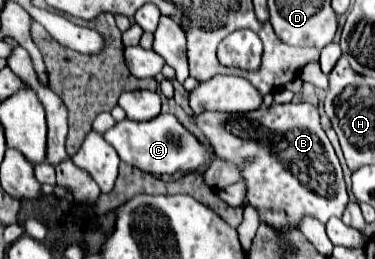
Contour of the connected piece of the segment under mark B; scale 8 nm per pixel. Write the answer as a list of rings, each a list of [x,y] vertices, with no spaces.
[[[272,104],[242,114],[226,114],[214,110],[196,114],[194,120],[218,158],[230,160],[234,164],[242,164],[246,158],[252,160],[248,166],[244,166],[242,176],[248,184],[248,204],[258,208],[262,222],[268,222],[274,228],[298,228],[298,222],[304,214],[310,214],[320,222],[328,222],[332,216],[342,216],[348,204],[342,168],[328,136],[320,126],[320,116],[312,104]]]

